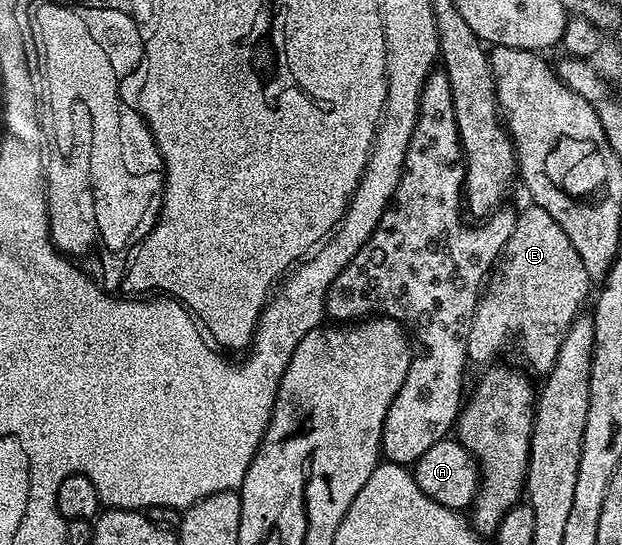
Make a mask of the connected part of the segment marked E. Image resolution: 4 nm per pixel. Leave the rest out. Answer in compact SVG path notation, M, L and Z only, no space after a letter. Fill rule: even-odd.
M532 204L526 206L525 211L522 209L518 213L515 232L511 232L477 300L467 352L470 363L489 364L496 359L493 358L496 354L503 353L517 341L517 350L525 357L524 365L534 375L545 376L555 364L571 324L582 313L584 306L581 305L589 294L591 283L583 260L579 260L579 252L575 252L571 240L567 240L567 232L551 220L551 212Z

